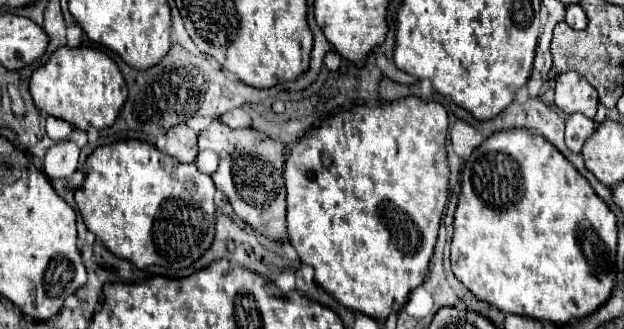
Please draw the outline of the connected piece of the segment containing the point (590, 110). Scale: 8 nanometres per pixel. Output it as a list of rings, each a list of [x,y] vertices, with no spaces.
[[[565,72],[557,76],[557,86],[555,86],[555,108],[561,110],[563,114],[573,114],[581,112],[587,118],[593,118],[597,112],[597,90],[585,82],[575,72]]]

